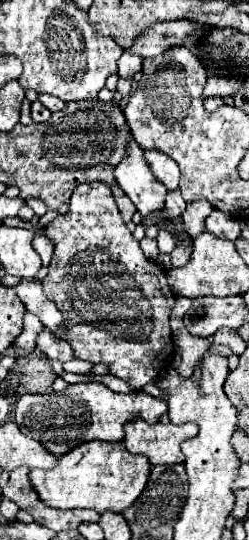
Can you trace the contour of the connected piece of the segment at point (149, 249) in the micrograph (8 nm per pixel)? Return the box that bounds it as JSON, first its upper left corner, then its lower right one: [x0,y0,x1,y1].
[139,237,159,260]

